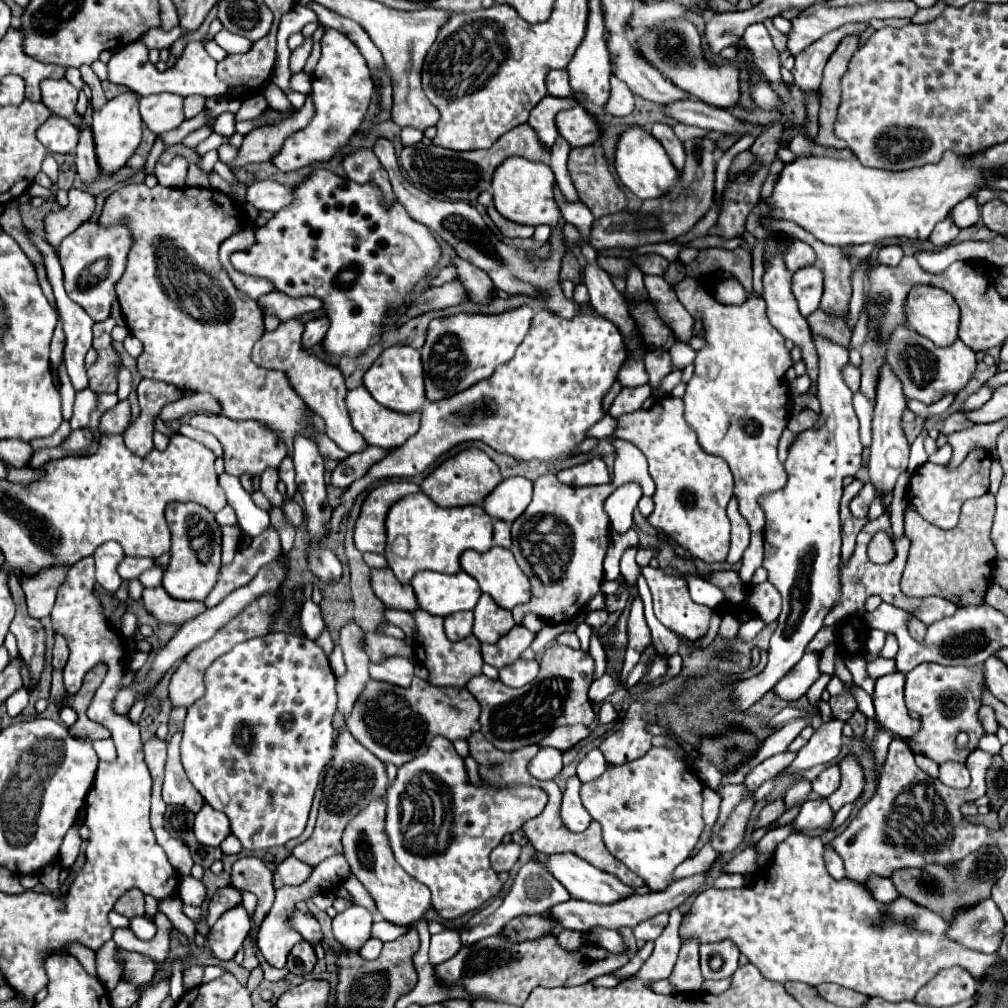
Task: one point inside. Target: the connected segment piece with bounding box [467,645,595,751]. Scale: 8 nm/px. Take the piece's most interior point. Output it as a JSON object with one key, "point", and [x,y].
{"point":[510,718]}

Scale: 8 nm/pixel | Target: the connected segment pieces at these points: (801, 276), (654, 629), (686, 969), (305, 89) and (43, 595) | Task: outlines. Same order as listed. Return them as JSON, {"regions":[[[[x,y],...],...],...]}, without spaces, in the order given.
{"regions":[[[[809,265],[799,269],[793,275],[793,293],[799,301],[801,315],[809,315],[819,307],[823,295],[823,275],[817,265]]],[[[642,574],[637,579],[637,586],[644,604],[644,616],[651,631],[652,643],[657,653],[662,656],[671,656],[677,653],[680,645],[684,643],[683,639],[663,626],[655,617],[652,595]]],[[[685,939],[681,943],[681,951],[669,979],[679,991],[699,991],[703,983],[699,971],[699,939]]],[[[301,71],[301,73],[295,73],[289,83],[291,83],[291,89],[293,89],[293,91],[305,93],[305,95],[311,91],[311,77],[305,75],[303,71]]],[[[47,567],[47,571],[39,571],[35,579],[23,579],[21,587],[27,597],[29,615],[35,619],[43,619],[51,615],[55,593],[61,587],[61,579],[65,577],[69,567]]]]}

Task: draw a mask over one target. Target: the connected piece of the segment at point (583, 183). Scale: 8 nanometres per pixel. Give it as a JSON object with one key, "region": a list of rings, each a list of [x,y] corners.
{"region":[[[587,145],[587,147],[571,149],[571,153],[569,153],[569,175],[573,179],[573,185],[575,185],[577,193],[579,193],[579,199],[591,209],[591,213],[597,219],[605,217],[605,215],[619,213],[619,211],[625,209],[623,197],[627,197],[627,195],[623,193],[617,179],[613,177],[601,145]]]}

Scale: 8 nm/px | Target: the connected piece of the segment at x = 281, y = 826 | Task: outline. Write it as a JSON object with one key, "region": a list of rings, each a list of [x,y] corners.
{"region":[[[267,633],[235,645],[205,671],[205,695],[187,709],[181,761],[203,799],[225,813],[243,849],[285,845],[303,833],[319,775],[333,757],[333,715],[337,709],[335,675],[321,647],[301,635]]]}

